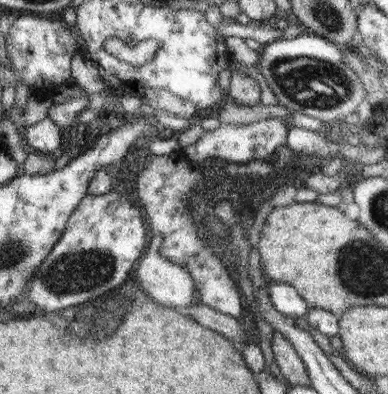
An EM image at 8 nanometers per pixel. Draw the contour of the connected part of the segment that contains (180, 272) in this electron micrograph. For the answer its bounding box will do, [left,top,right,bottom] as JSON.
[132,242,198,309]

